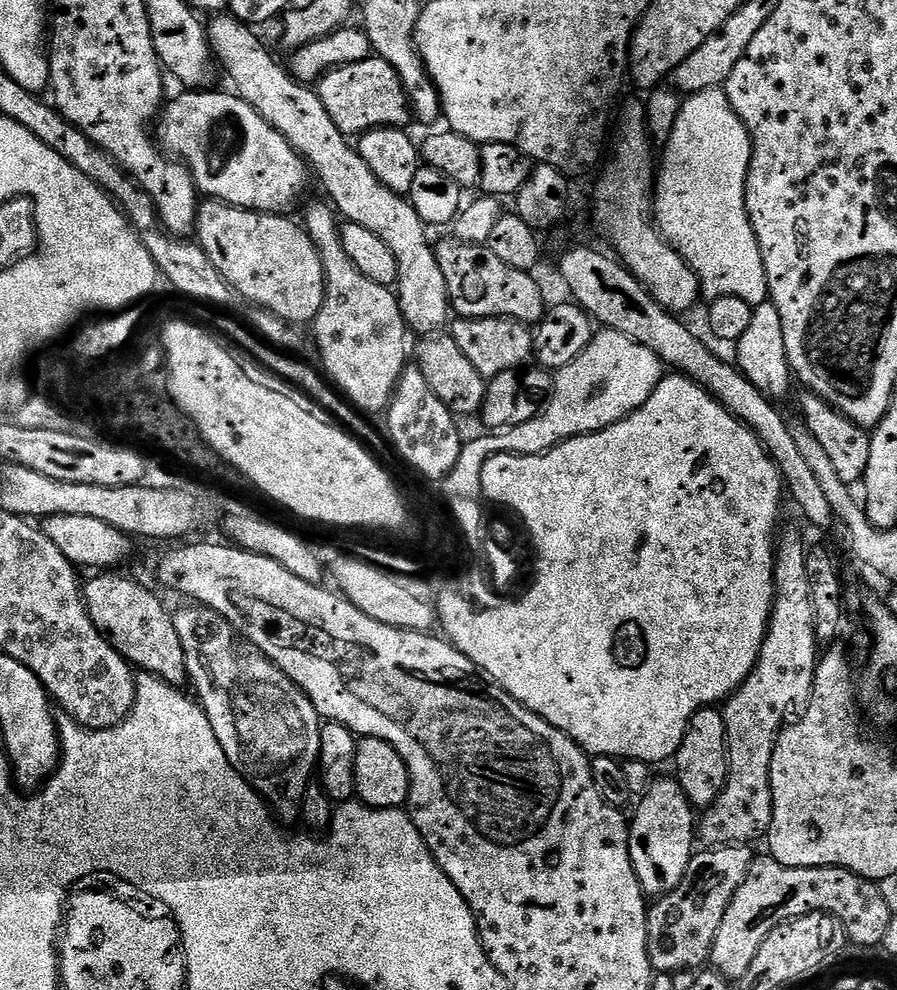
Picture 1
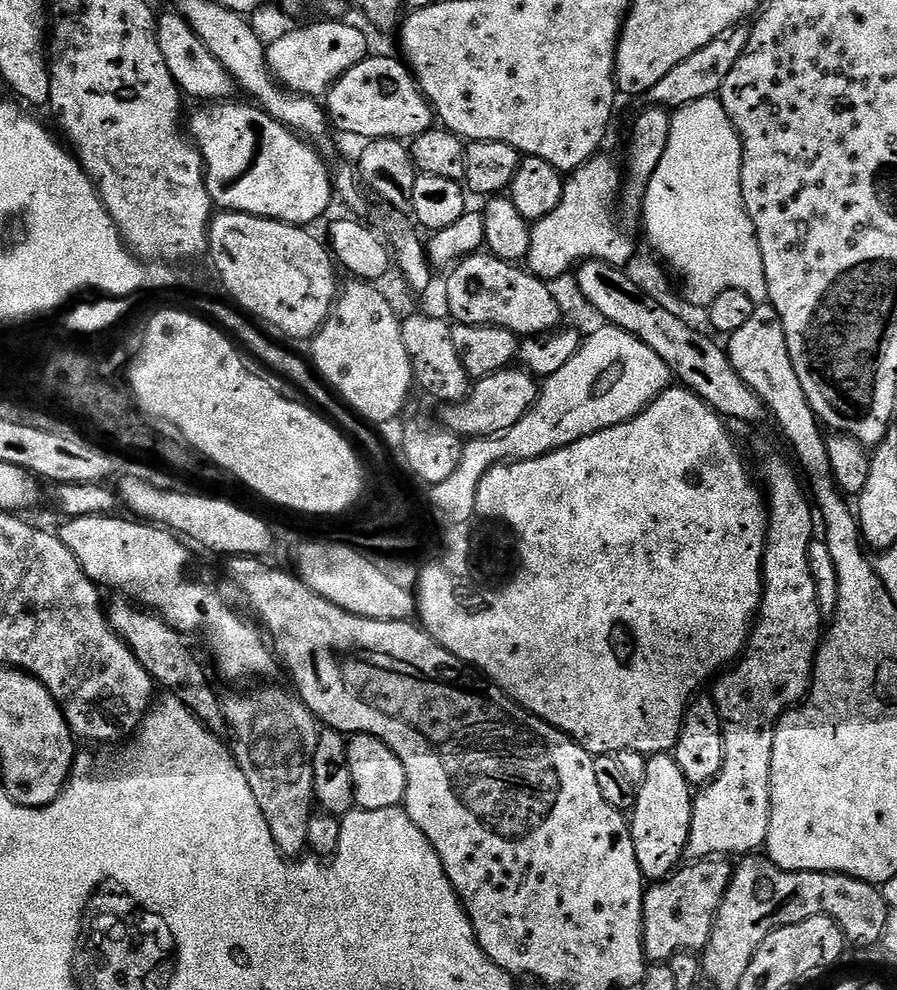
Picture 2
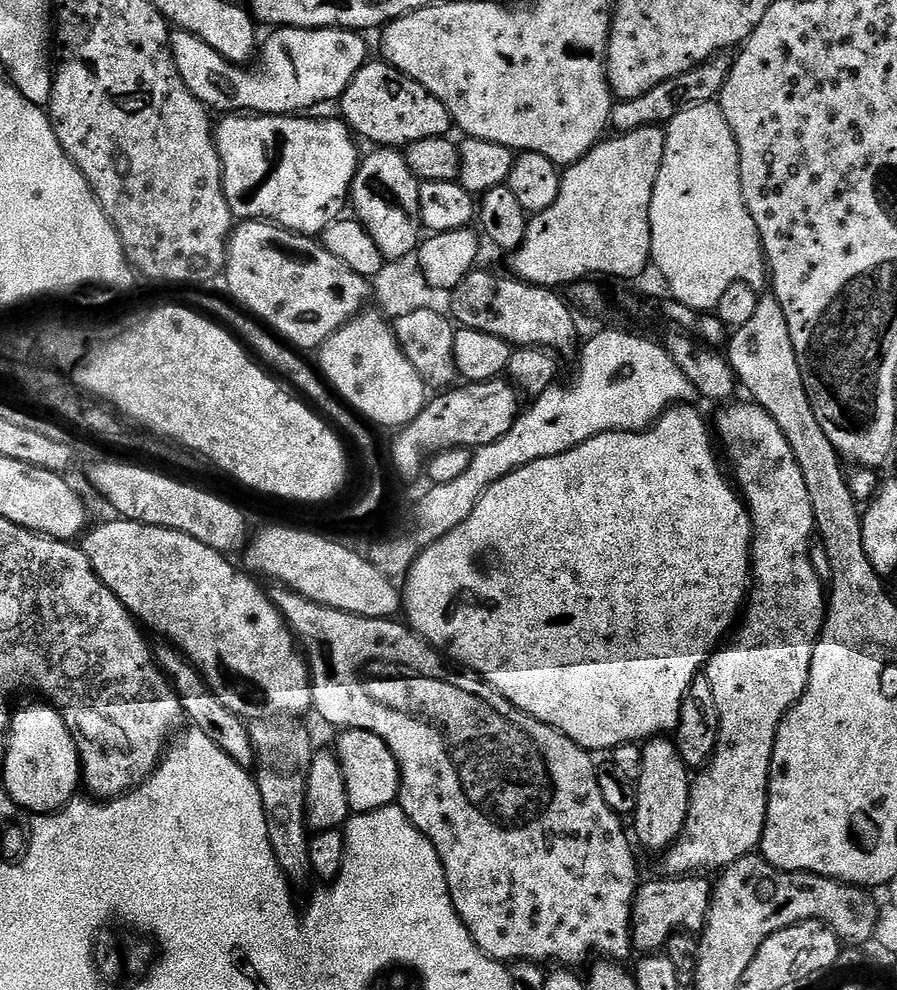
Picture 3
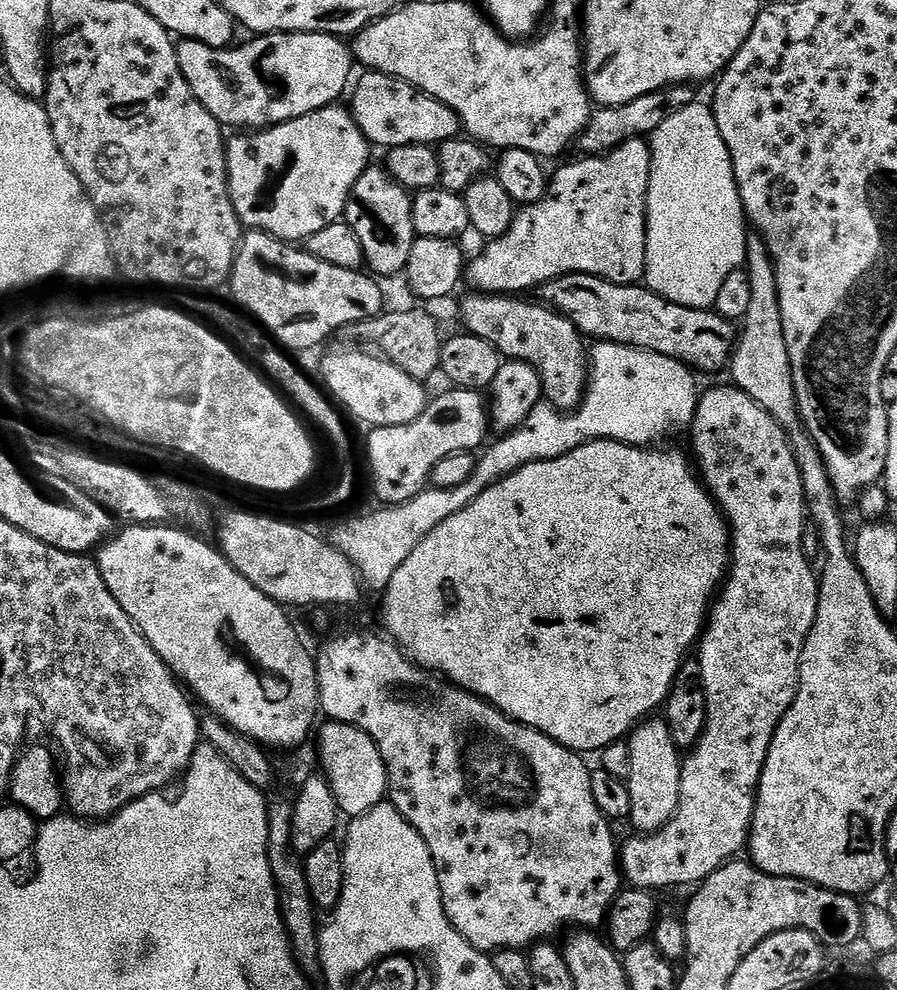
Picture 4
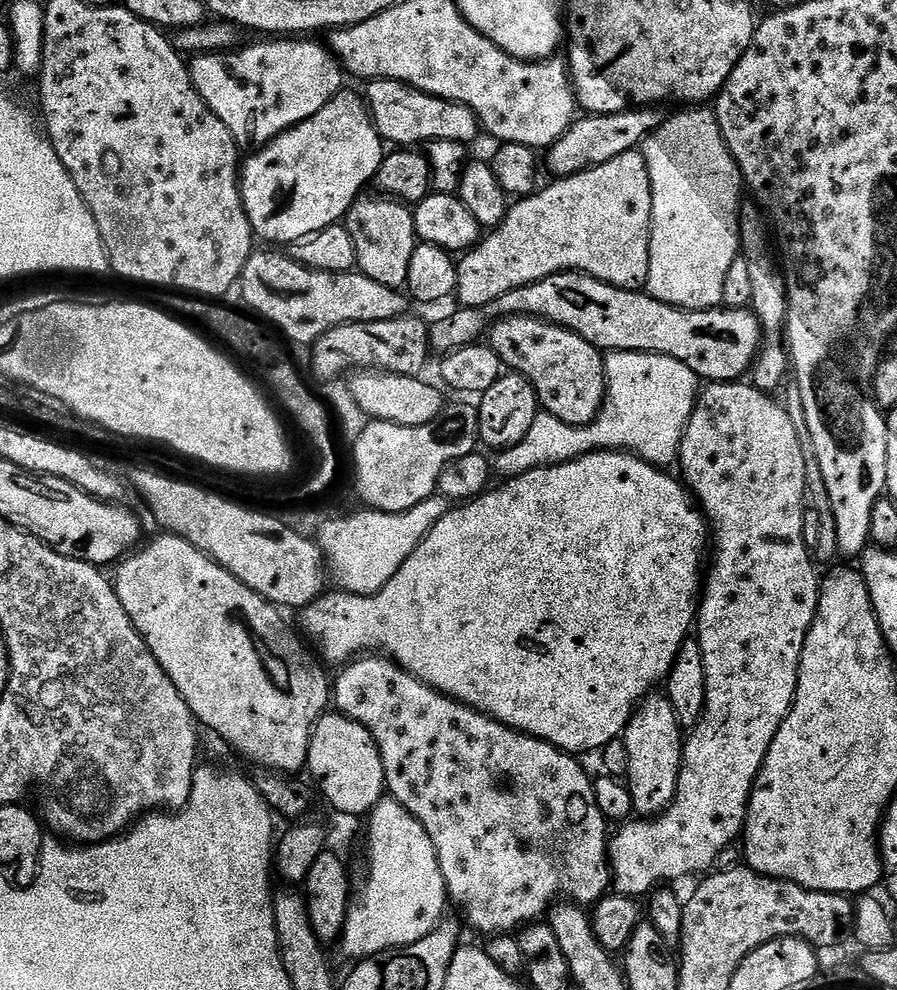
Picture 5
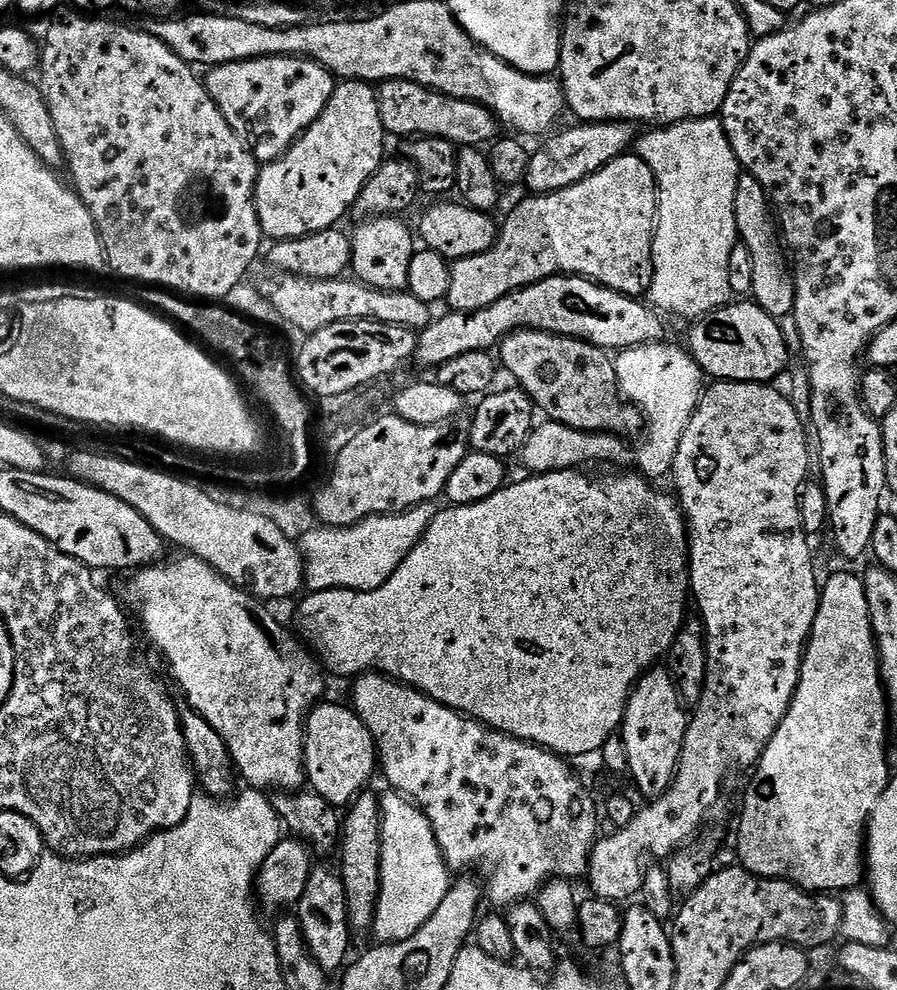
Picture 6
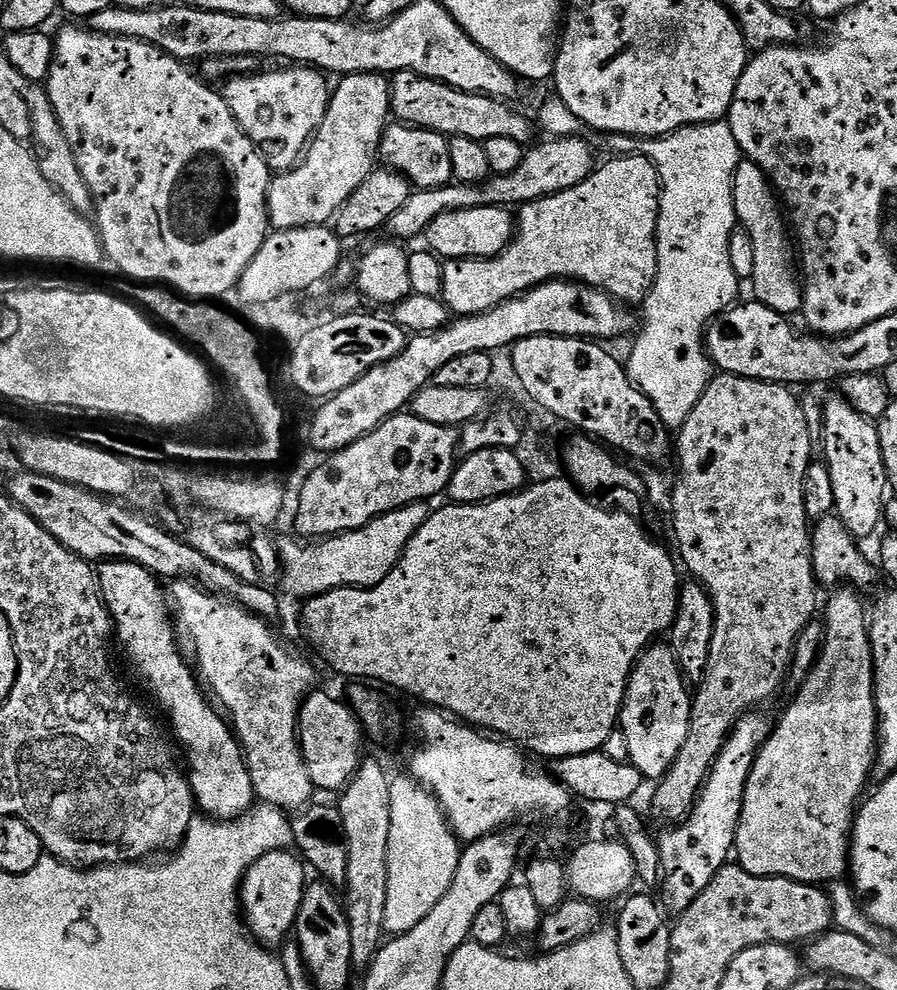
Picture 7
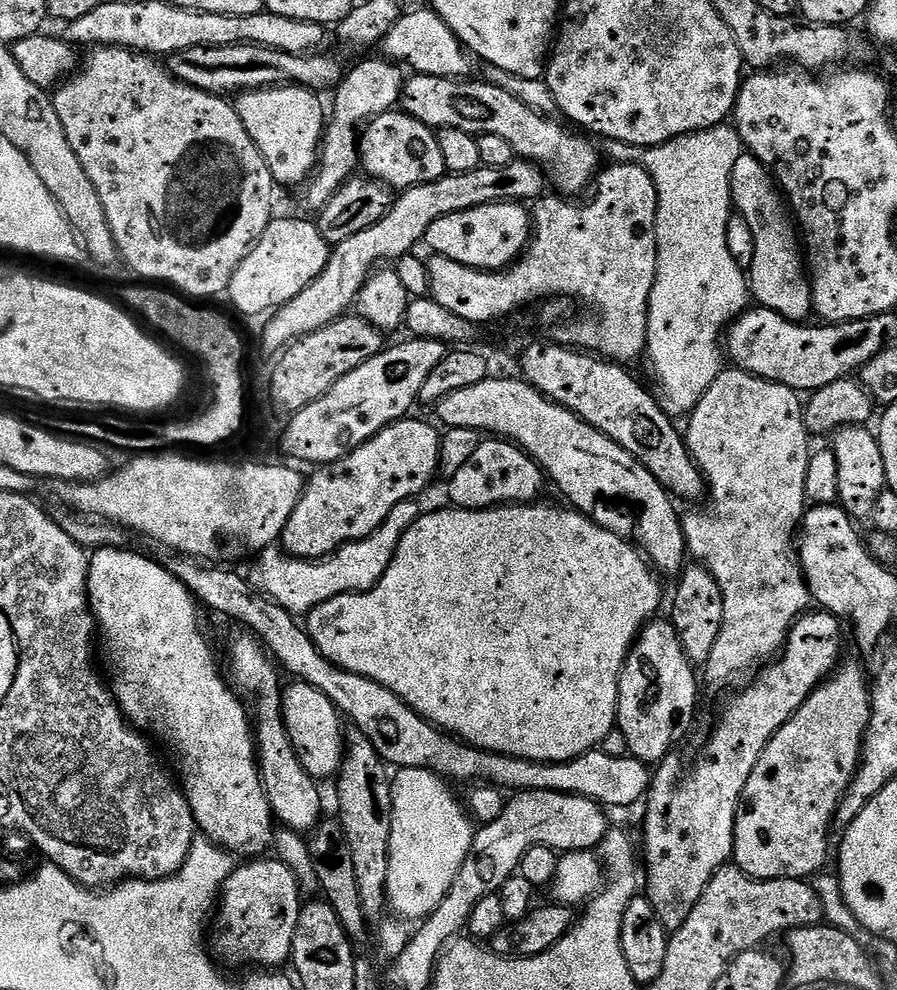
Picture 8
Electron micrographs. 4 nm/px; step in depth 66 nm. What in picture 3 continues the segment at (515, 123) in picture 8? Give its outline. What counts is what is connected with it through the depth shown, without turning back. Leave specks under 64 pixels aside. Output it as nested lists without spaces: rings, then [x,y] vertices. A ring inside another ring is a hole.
[[[379,63],[362,65],[338,101],[339,115],[361,141],[369,140],[372,146],[400,150],[424,138],[448,136],[453,131],[452,116],[434,94],[396,71],[391,64]]]

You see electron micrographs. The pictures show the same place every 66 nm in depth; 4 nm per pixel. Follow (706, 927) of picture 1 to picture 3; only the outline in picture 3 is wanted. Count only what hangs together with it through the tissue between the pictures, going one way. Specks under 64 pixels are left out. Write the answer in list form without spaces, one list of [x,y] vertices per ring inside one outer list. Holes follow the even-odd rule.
[[[700,874],[659,878],[639,885],[632,899],[631,938],[632,947],[640,954],[656,954],[675,932],[685,928],[693,934],[699,933],[708,916],[708,903],[712,900],[713,885],[704,881]]]

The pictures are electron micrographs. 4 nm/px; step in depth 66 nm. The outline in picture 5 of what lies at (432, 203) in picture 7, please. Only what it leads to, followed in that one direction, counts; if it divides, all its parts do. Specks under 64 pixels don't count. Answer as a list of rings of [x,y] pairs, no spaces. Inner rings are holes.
[[[637,106],[618,114],[581,115],[572,121],[566,134],[562,134],[562,138],[558,138],[558,142],[554,142],[551,148],[547,149],[548,168],[553,172],[551,175],[556,178],[573,176],[602,166],[618,158],[618,154],[637,151],[643,145],[644,139],[664,124],[664,111],[660,106]]]

